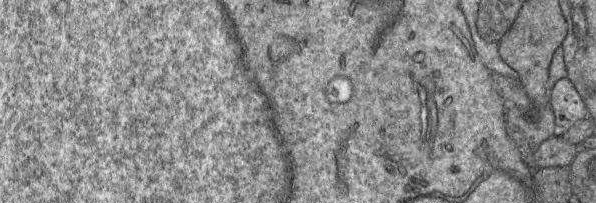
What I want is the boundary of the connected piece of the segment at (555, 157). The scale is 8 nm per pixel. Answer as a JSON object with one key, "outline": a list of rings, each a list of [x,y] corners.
{"outline":[[[554,136],[544,141],[533,154],[536,169],[568,167],[574,161],[580,146],[567,142],[561,136]]]}

